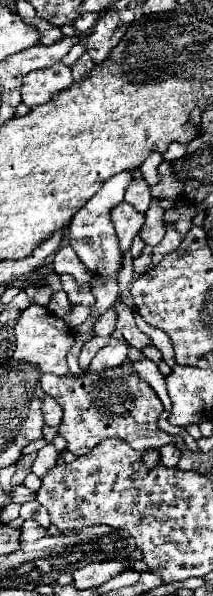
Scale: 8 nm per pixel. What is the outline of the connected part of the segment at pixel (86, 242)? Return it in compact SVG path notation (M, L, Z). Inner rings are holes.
M115 174L103 184L101 190L75 214L71 226L69 226L69 240L73 250L77 252L79 260L91 270L93 274L101 276L115 276L123 268L123 256L119 250L119 242L115 236L115 228L111 224L111 208L117 206L123 200L127 184L133 180L133 174Z

